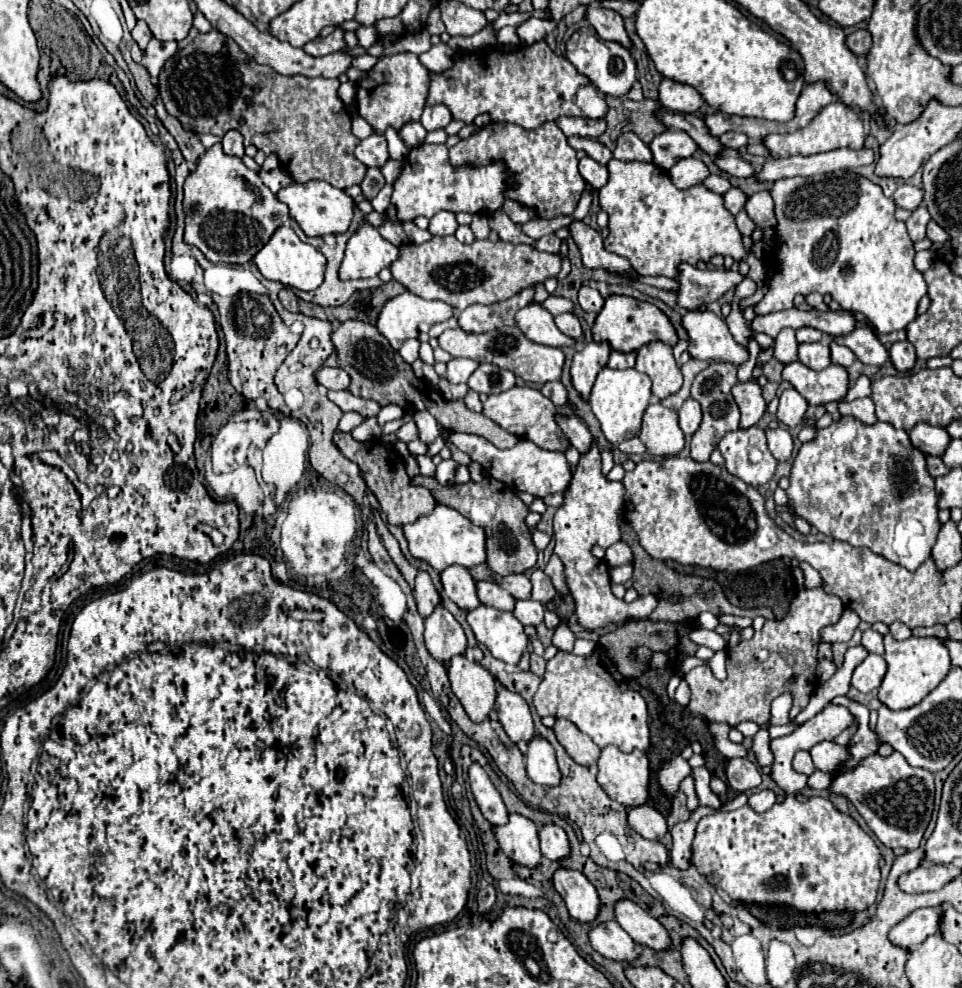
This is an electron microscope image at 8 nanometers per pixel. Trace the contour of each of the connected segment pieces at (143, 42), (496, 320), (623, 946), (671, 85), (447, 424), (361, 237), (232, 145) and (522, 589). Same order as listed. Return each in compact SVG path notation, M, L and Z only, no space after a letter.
M140 20L140 22L136 24L136 28L132 30L132 38L138 42L138 46L142 48L142 52L146 52L148 42L152 40L152 32L150 32L150 30L148 30L148 26Z
M526 288L504 302L496 302L490 306L472 304L460 312L458 324L462 330L472 334L490 332L500 326L514 326L514 314L532 302L532 294L534 294L534 288Z
M616 920L594 926L590 932L590 944L596 952L610 960L634 962L640 956L636 942L620 928L620 924L616 924Z
M662 78L658 92L660 92L660 104L672 112L692 114L704 104L704 100L696 88L670 80L670 78Z
M360 320L340 322L332 330L332 342L334 342L334 348L336 348L338 366L342 370L346 370L348 376L350 376L348 390L354 396L376 400L380 406L386 406L386 404L398 404L400 406L402 404L402 408L404 410L410 408L410 412L414 412L414 410L430 410L430 414L444 428L448 428L452 432L468 432L468 434L484 436L486 440L490 440L498 448L514 448L516 442L520 440L516 434L510 434L508 430L500 428L488 416L468 410L462 400L446 404L446 400L438 392L434 394L432 386L428 386L420 378L416 378L412 370L406 370L402 366L394 366L392 370L386 368L386 364L402 364L402 358L390 350L388 340L384 340L384 336L380 336L380 332L376 332L376 328L372 324L366 324L366 322L360 322Z
M364 220L346 242L344 260L340 264L340 280L360 280L376 276L382 268L388 268L398 256L398 246L384 240L378 230Z
M230 130L224 134L222 138L222 148L226 154L234 154L238 158L244 156L244 144L242 144L242 136L238 130Z
M508 574L508 576L502 578L500 586L504 590L508 590L514 598L530 598L532 584L530 584L530 580L524 574Z

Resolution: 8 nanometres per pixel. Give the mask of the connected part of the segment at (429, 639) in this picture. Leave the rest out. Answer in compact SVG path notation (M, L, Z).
M438 606L426 618L424 642L430 656L442 664L448 664L452 656L466 652L464 630L444 606Z

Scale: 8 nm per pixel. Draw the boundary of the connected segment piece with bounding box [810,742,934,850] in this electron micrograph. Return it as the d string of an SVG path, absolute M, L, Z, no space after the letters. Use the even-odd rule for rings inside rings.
M820 742L820 744L816 744L814 748L810 748L810 756L814 760L816 770L832 776L830 792L848 798L856 806L860 816L868 822L870 830L876 834L876 838L884 846L888 846L888 848L906 848L906 850L918 848L918 844L920 844L920 840L924 836L924 830L926 830L926 826L928 826L928 822L932 818L932 810L934 810L934 774L932 772L928 772L924 768L912 768L904 760L904 756L900 752L892 752L886 758L882 758L880 754L870 754L870 756L862 758L856 764L856 768L850 770L846 766L846 762L850 760L848 746L840 746L836 742Z

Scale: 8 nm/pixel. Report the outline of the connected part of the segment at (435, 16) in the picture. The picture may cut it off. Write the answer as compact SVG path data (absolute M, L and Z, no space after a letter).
M434 6L431 9L426 23L426 30L428 30L431 35L441 35L445 32L445 26L441 20L441 12L438 6Z

